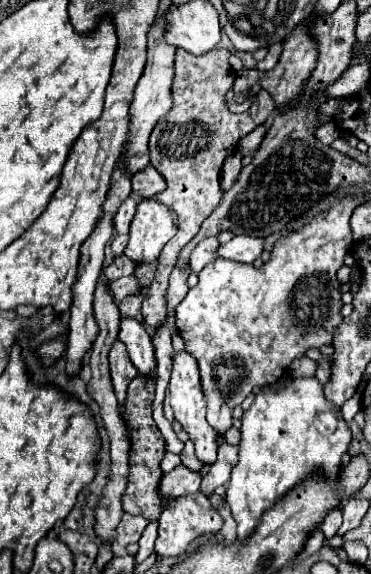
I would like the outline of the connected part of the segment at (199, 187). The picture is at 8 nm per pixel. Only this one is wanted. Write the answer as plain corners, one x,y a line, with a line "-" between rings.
182,48
176,50
176,76
172,84
174,104
172,110
160,118
150,134
150,162
166,180
166,190
156,194
160,202
176,212
178,218
178,234
164,246
158,258
158,268
154,282
146,290
142,302
142,316
144,322
152,328
164,320
164,288
168,286
168,272
176,266
176,256
186,246
200,224
218,208
222,200
222,190
218,184
220,170
228,156
236,152
238,142
250,134
256,126
264,124
268,116
276,110
272,96
266,90
256,94
254,104
242,112
234,114
228,110
226,92
234,86
234,70
230,66
230,52
224,48
214,48
204,56
192,56

